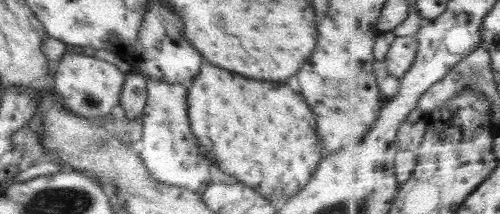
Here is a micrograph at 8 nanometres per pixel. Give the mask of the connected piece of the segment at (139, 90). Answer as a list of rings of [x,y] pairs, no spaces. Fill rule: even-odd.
[[[132,70],[127,74],[119,102],[128,120],[134,120],[142,114],[148,97],[146,84],[146,77],[140,72]]]

